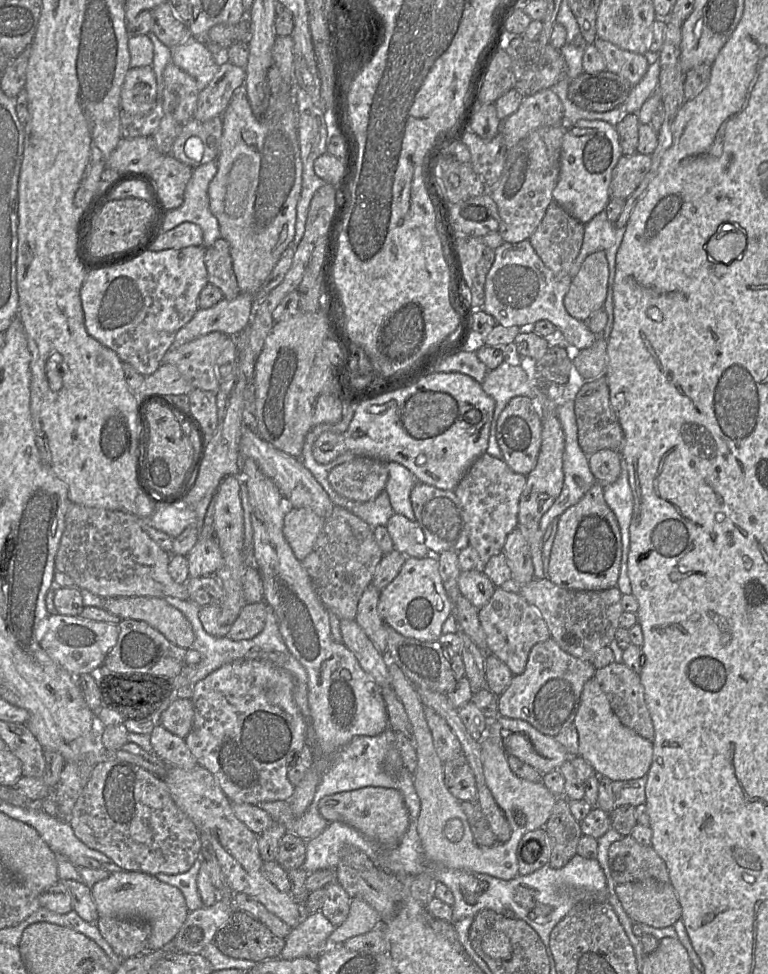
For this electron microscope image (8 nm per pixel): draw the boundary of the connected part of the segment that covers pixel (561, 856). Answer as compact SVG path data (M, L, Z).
M557 798L544 829L550 845L548 865L559 869L577 854L577 845L583 835L580 822L572 815L566 798Z

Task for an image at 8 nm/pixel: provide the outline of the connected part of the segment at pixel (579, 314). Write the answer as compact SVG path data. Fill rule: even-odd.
M603 252L589 255L573 277L564 298L567 312L574 318L587 321L593 313L603 309L609 279L608 261Z

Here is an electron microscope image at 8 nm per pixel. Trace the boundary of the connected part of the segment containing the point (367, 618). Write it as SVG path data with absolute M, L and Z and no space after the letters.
M371 583L365 588L358 601L355 621L364 630L375 648L380 653L385 653L387 649L387 632L385 623L377 611L381 591Z

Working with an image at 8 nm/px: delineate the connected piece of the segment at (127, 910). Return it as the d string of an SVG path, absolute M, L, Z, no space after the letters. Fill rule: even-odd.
M113 872L91 889L99 917L120 920L139 920L151 927L147 950L155 951L170 942L179 932L189 913L182 892L142 872Z

